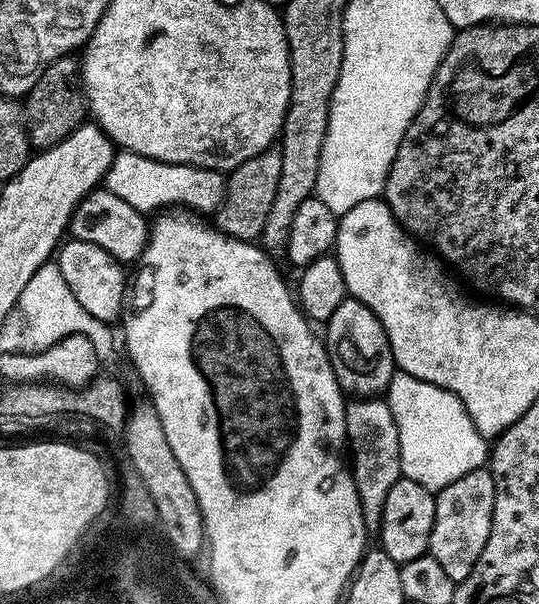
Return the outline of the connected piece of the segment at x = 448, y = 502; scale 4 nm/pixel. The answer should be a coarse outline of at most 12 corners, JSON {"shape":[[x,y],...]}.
{"shape":[[480,468],[434,495],[428,551],[456,584],[489,540],[495,481]]}

